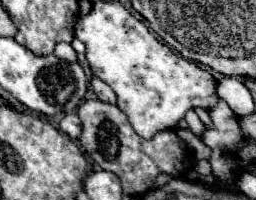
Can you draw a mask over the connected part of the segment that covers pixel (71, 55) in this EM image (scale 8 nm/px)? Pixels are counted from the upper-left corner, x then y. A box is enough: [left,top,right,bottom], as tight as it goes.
[54,43,76,61]

